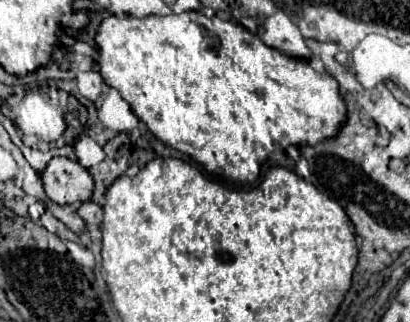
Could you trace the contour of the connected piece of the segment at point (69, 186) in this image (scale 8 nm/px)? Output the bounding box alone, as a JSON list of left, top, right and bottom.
[41,158,93,204]

